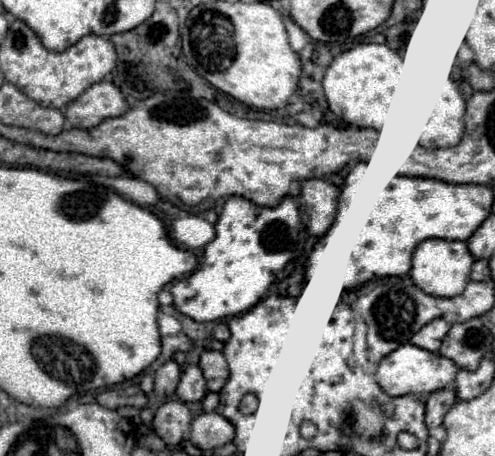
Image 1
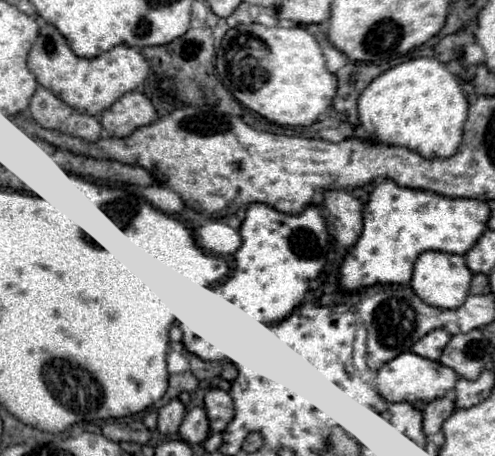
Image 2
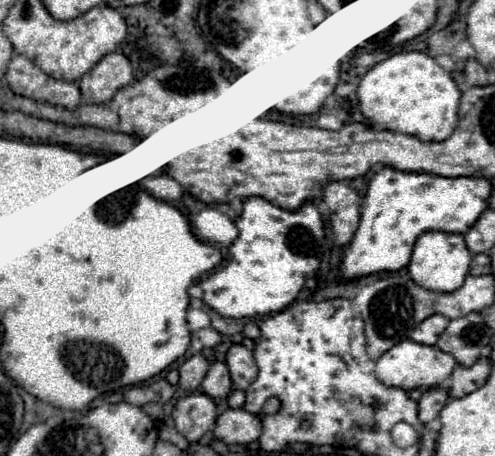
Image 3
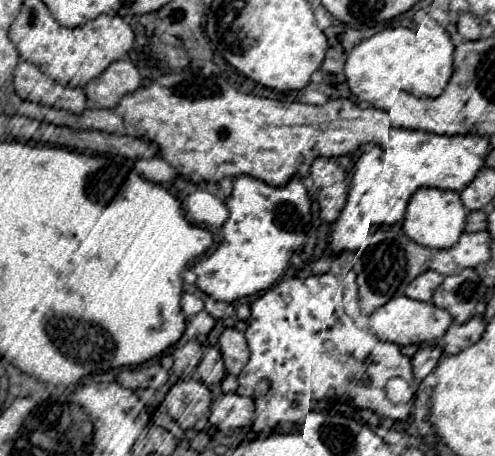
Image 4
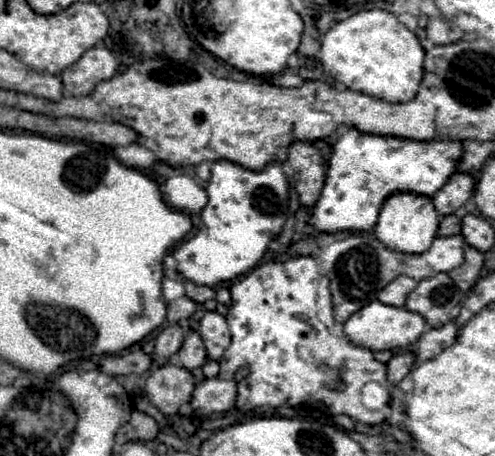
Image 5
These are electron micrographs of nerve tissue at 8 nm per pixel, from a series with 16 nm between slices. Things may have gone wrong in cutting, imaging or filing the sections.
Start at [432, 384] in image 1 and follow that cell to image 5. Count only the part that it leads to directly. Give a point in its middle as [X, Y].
[378, 327]

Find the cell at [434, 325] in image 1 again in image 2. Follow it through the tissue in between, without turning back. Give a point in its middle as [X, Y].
[431, 347]

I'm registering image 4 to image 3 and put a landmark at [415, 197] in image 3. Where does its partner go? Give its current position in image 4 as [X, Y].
[410, 154]

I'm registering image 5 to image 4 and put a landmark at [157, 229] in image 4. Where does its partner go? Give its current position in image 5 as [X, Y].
[136, 215]

